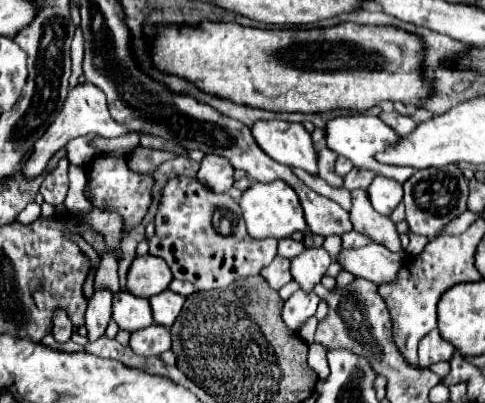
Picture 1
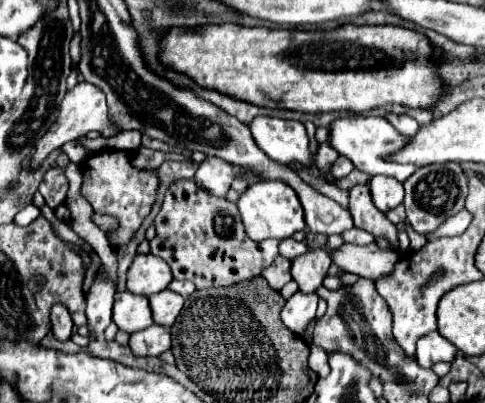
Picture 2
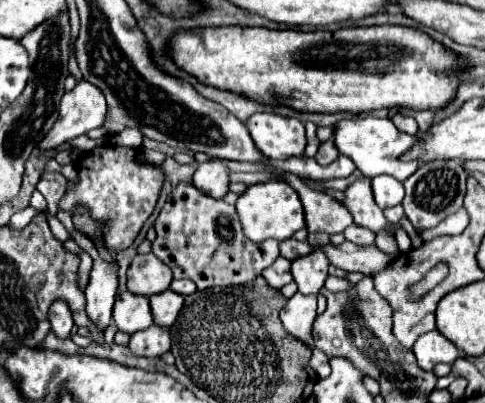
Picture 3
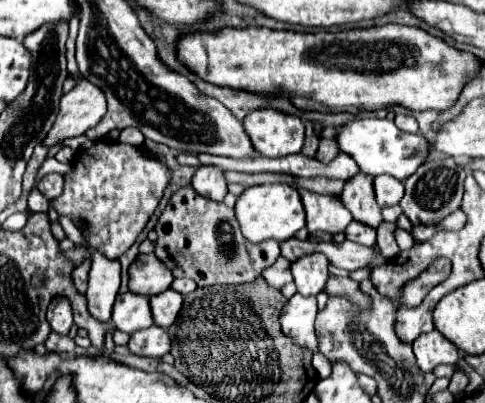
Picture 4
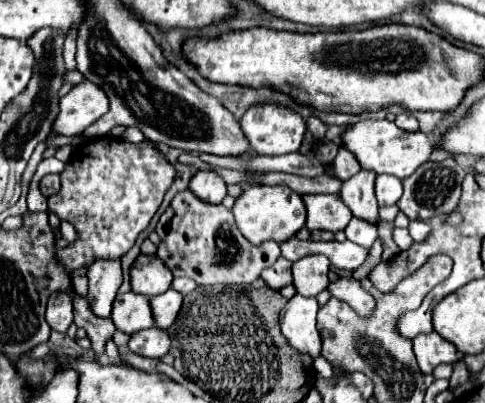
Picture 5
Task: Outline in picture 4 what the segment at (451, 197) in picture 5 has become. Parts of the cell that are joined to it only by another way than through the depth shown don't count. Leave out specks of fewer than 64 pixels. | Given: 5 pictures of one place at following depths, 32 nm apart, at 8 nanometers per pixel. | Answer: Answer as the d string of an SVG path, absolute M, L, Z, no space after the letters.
M454 158L426 160L408 180L404 180L406 194L400 202L404 214L410 218L412 224L424 224L424 226L438 224L442 218L460 208L464 196L464 178L466 170Z

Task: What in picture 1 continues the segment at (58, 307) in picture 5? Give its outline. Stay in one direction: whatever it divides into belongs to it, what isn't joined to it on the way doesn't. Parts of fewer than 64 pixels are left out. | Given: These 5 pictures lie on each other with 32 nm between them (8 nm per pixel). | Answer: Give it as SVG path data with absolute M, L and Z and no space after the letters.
M58 310L54 314L54 328L52 328L52 336L56 342L68 342L72 336L72 322L66 316L66 312Z

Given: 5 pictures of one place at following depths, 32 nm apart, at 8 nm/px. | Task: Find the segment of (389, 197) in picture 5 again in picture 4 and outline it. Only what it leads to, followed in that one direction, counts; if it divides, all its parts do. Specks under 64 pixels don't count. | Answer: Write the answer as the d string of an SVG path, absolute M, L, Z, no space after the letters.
M376 176L374 178L374 194L376 194L376 202L380 208L394 206L402 200L404 186L400 180L396 180L392 176Z

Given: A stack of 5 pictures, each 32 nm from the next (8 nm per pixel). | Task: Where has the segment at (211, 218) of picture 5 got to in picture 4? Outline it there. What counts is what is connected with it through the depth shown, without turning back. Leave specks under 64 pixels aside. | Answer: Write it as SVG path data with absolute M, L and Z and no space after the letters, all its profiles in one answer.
M182 186L172 194L156 222L156 234L158 240L154 244L154 254L172 270L176 278L192 278L200 288L252 282L280 256L276 240L252 244L242 236L234 208L196 194L192 186Z

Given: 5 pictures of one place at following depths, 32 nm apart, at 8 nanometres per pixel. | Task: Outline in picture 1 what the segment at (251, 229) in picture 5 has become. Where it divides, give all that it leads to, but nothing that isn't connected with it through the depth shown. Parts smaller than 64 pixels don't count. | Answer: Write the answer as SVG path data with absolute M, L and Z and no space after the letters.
M274 180L268 184L254 182L240 198L240 208L246 220L248 234L254 238L288 238L294 232L304 232L306 230L306 220L304 220L304 210L300 206L298 194L284 182L284 180Z

